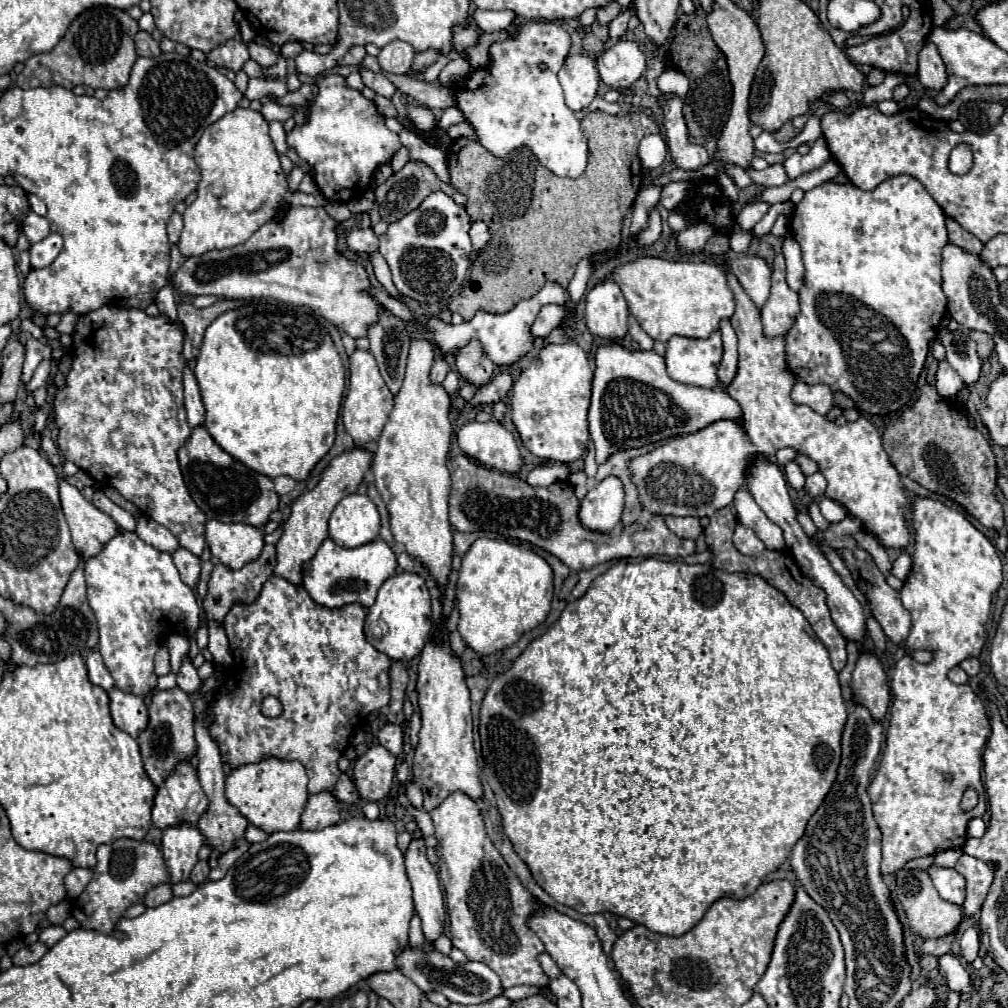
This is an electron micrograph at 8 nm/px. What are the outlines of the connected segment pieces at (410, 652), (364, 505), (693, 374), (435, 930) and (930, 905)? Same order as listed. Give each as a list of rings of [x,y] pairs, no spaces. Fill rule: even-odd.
[[[395,573],[393,577],[389,577],[381,585],[375,603],[367,609],[367,623],[375,619],[383,619],[389,625],[387,637],[375,643],[381,653],[389,655],[393,661],[411,661],[413,657],[417,657],[433,627],[431,595],[425,585],[425,579],[417,573]]]
[[[351,493],[337,503],[329,519],[329,537],[339,547],[361,547],[379,535],[379,513],[367,495]]]
[[[713,333],[709,339],[671,337],[667,343],[665,363],[667,373],[679,383],[697,387],[715,387],[717,367],[723,355],[721,333]]]
[[[415,837],[405,851],[405,867],[413,887],[415,911],[421,917],[421,929],[427,941],[437,941],[445,929],[443,893],[433,865],[427,861],[423,837]]]
[[[901,869],[895,873],[897,877],[897,899],[901,901],[905,913],[907,913],[907,921],[909,921],[909,927],[925,937],[925,939],[931,939],[931,937],[943,937],[951,931],[955,931],[963,919],[961,915],[961,907],[955,905],[955,903],[949,903],[949,901],[943,901],[937,893],[937,889],[933,887],[927,871],[923,869]]]

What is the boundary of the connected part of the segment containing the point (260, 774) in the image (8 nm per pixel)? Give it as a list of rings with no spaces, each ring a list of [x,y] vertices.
[[[265,759],[255,765],[243,765],[225,779],[227,801],[247,817],[247,821],[265,833],[295,831],[301,825],[301,813],[307,805],[307,773],[299,761]]]

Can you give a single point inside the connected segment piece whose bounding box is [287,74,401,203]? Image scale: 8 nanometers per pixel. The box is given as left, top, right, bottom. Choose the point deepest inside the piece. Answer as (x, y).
(344, 139)

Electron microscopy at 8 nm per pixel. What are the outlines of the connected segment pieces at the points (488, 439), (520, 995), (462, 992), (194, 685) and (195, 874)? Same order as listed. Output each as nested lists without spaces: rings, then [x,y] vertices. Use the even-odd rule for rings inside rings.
[[[495,419],[487,423],[471,421],[457,433],[457,443],[467,457],[477,459],[485,467],[515,475],[523,467],[523,457],[513,435]]]
[[[515,985],[511,989],[505,989],[505,997],[509,997],[511,1001],[519,1001],[519,999],[525,999],[525,997],[531,997],[535,993],[539,993],[541,989],[539,987],[531,987],[531,985]]]
[[[407,949],[397,957],[397,965],[421,991],[435,989],[435,991],[443,993],[451,1003],[459,1003],[459,1005],[485,1003],[485,1001],[501,995],[501,991],[503,991],[499,977],[485,963],[477,963],[477,961],[453,963],[449,957],[441,955],[439,951],[421,953],[421,951]]]
[[[185,657],[181,671],[177,673],[177,687],[183,689],[187,695],[193,695],[199,691],[199,685],[201,685],[201,679],[197,675],[197,669],[191,665],[191,659]]]
[[[199,861],[199,863],[193,867],[193,871],[191,871],[191,881],[193,881],[195,885],[201,885],[201,883],[207,881],[207,877],[209,877],[209,865],[207,865],[207,861]]]

